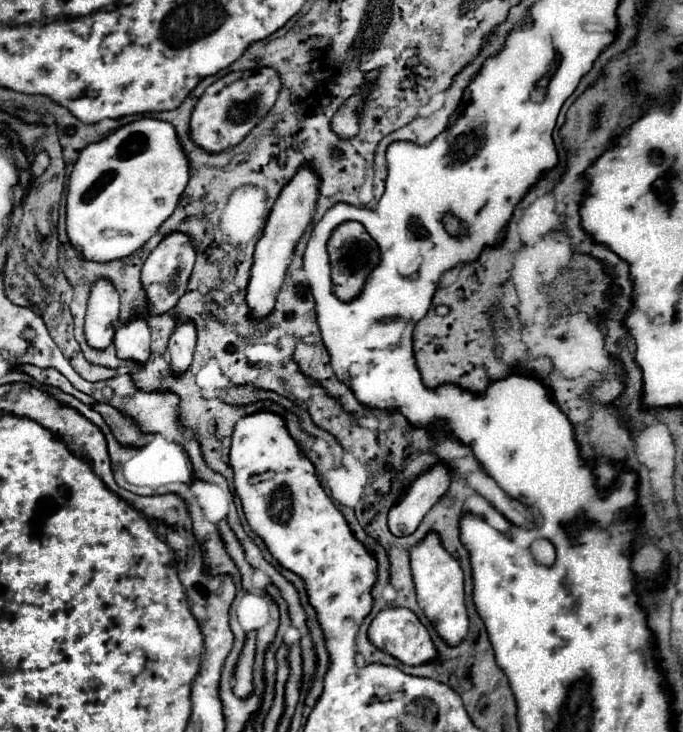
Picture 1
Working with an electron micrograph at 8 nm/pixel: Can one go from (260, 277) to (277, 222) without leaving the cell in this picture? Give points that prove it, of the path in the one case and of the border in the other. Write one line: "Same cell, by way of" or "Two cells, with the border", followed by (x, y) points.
Same cell, by way of (276, 249)

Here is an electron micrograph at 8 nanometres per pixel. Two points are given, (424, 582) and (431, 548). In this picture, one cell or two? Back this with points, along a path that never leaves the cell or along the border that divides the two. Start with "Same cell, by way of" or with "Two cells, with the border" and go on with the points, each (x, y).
Same cell, by way of (425, 565)

